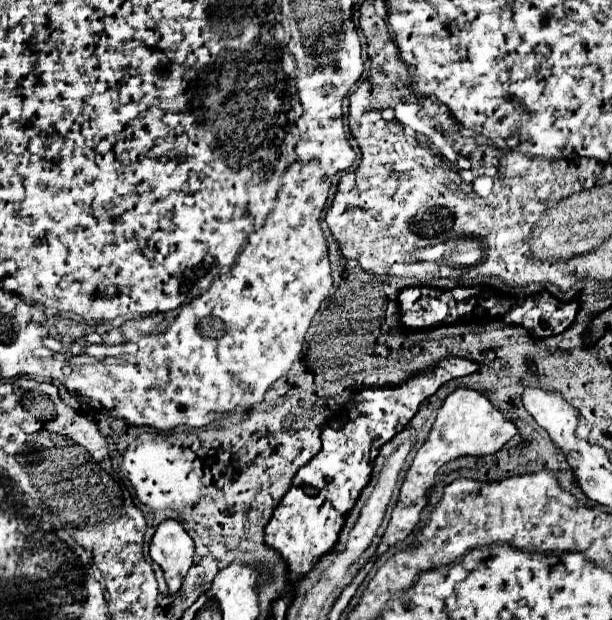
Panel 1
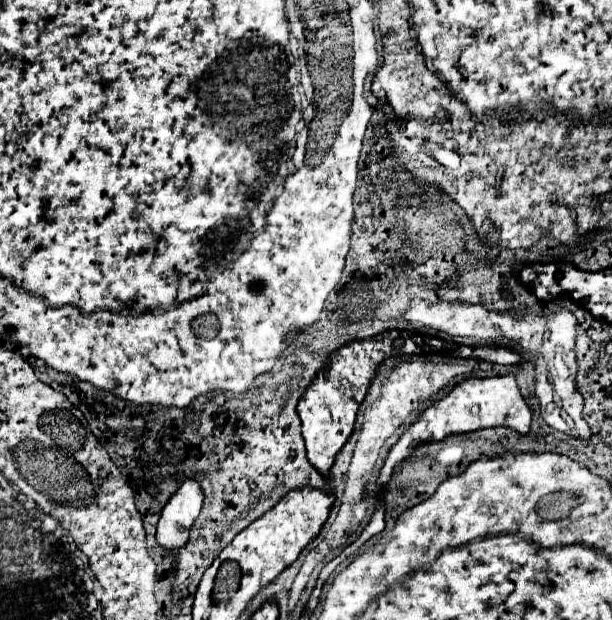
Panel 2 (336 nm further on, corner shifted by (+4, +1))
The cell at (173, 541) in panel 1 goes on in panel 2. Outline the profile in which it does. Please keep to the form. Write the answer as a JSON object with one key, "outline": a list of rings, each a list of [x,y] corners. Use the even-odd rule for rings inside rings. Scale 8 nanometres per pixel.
{"outline":[[[192,479],[184,481],[182,487],[170,497],[156,527],[156,541],[164,549],[174,551],[188,543],[188,531],[202,509],[202,499],[200,485]]]}

